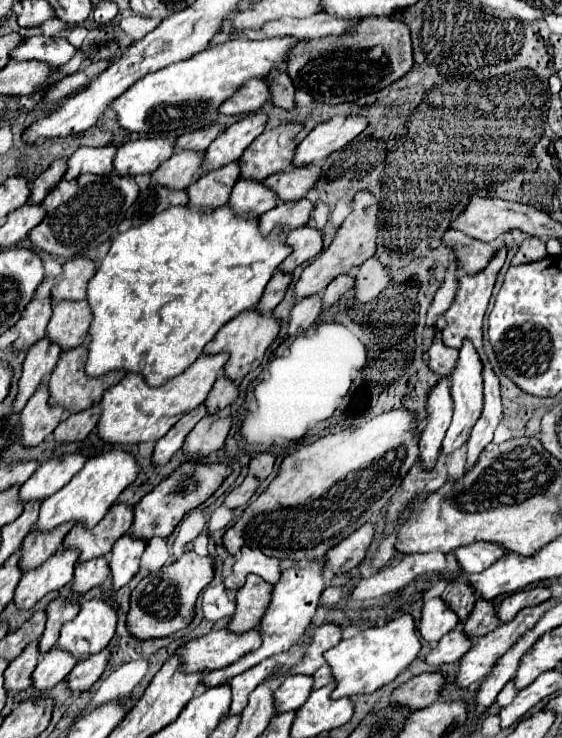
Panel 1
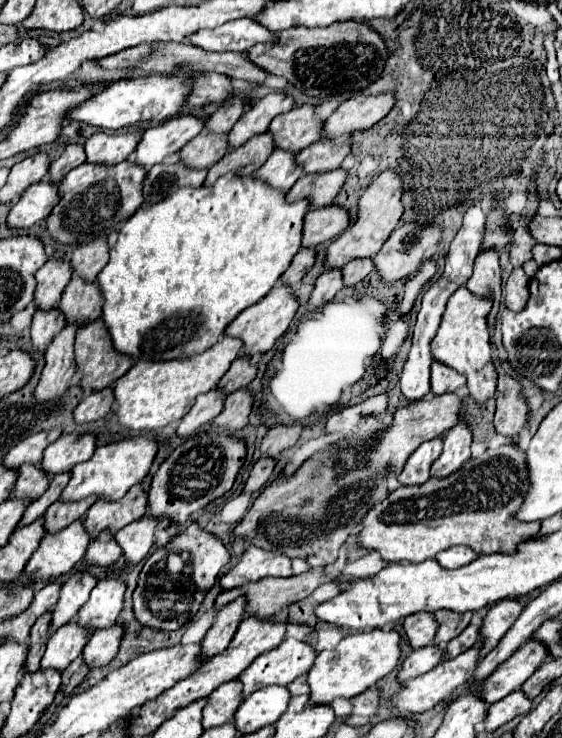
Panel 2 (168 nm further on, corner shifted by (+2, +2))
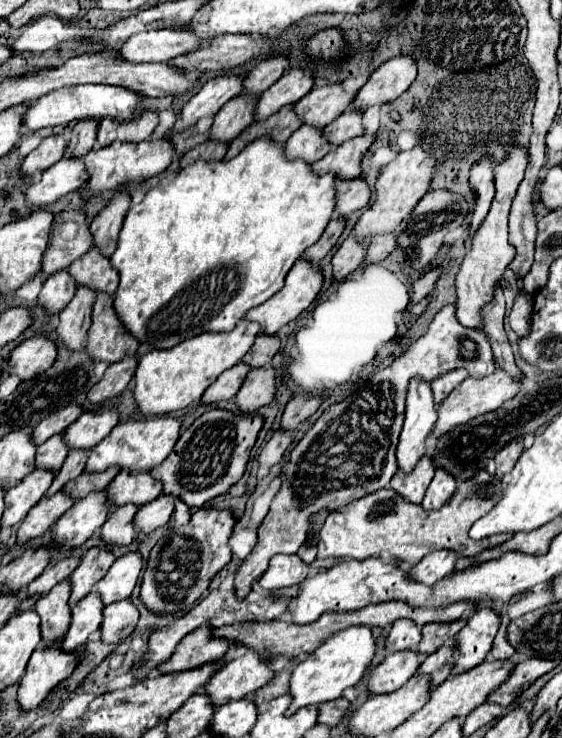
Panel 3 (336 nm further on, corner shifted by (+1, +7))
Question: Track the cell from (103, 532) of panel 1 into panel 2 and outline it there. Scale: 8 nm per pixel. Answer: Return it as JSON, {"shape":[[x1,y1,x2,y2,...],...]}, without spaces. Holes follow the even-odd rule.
{"shape":[[140,484,132,486,128,494,116,502,94,502,90,510,86,512,82,526,90,534,90,540,96,540,100,532,110,530,110,534,116,534,124,526,140,520,146,514,146,492]]}

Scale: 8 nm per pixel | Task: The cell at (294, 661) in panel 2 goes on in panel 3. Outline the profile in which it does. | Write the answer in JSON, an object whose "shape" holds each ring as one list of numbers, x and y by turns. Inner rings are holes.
{"shape":[[242,647,233,653,227,652,225,657,228,663,223,663,211,675,201,691,215,707,249,697,273,679,271,663,257,657,257,653,251,649]]}

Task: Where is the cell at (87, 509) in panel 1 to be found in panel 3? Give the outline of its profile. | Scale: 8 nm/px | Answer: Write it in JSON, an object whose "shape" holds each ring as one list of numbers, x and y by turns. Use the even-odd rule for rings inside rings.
{"shape":[[159,415,159,417,143,417,143,419,129,419,113,427,113,431,91,449,89,461,85,471,87,473,99,473,105,471,111,465,119,467,129,467,133,473,141,471,151,471,155,465,159,465,173,449,181,435,181,425,183,421,179,417,169,417,169,415]]}

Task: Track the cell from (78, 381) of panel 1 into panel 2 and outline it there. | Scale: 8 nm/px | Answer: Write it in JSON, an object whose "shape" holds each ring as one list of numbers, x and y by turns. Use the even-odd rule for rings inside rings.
{"shape":[[98,318,88,326,78,328,76,332,76,342,74,342,74,358,76,358,76,370,82,372,80,378,80,388,82,390,92,390,98,392,102,388,112,386,118,378,123,376,132,367,132,358,125,354,118,354,110,342,110,336,104,328,104,322],[90,370,90,374,88,374]]}

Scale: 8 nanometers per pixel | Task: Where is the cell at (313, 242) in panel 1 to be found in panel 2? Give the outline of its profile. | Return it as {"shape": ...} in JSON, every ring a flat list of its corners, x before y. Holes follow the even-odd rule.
{"shape":[[340,206,310,210,302,228,302,248,316,248,318,244,336,238,348,226,348,222,348,212]]}

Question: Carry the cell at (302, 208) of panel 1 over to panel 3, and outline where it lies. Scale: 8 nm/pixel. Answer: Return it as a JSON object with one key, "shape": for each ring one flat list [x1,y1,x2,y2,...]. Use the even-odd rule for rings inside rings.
{"shape":[[361,135,351,141,345,141,343,145,331,149,327,157,313,163,313,169,317,173,335,171,341,179,355,179,361,177,361,159,369,151,369,147,375,143,377,135]]}

